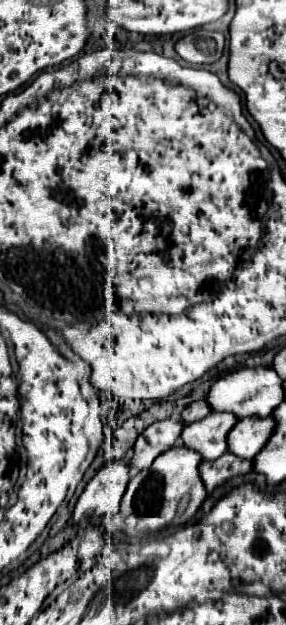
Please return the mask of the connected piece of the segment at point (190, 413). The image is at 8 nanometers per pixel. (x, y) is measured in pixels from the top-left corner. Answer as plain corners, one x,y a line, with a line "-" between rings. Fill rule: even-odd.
194,401
194,403
190,403
190,405
182,411
180,417
182,417
182,421
188,425
188,423
194,423
194,421
204,419
208,413
210,413
210,407
208,407
206,401

